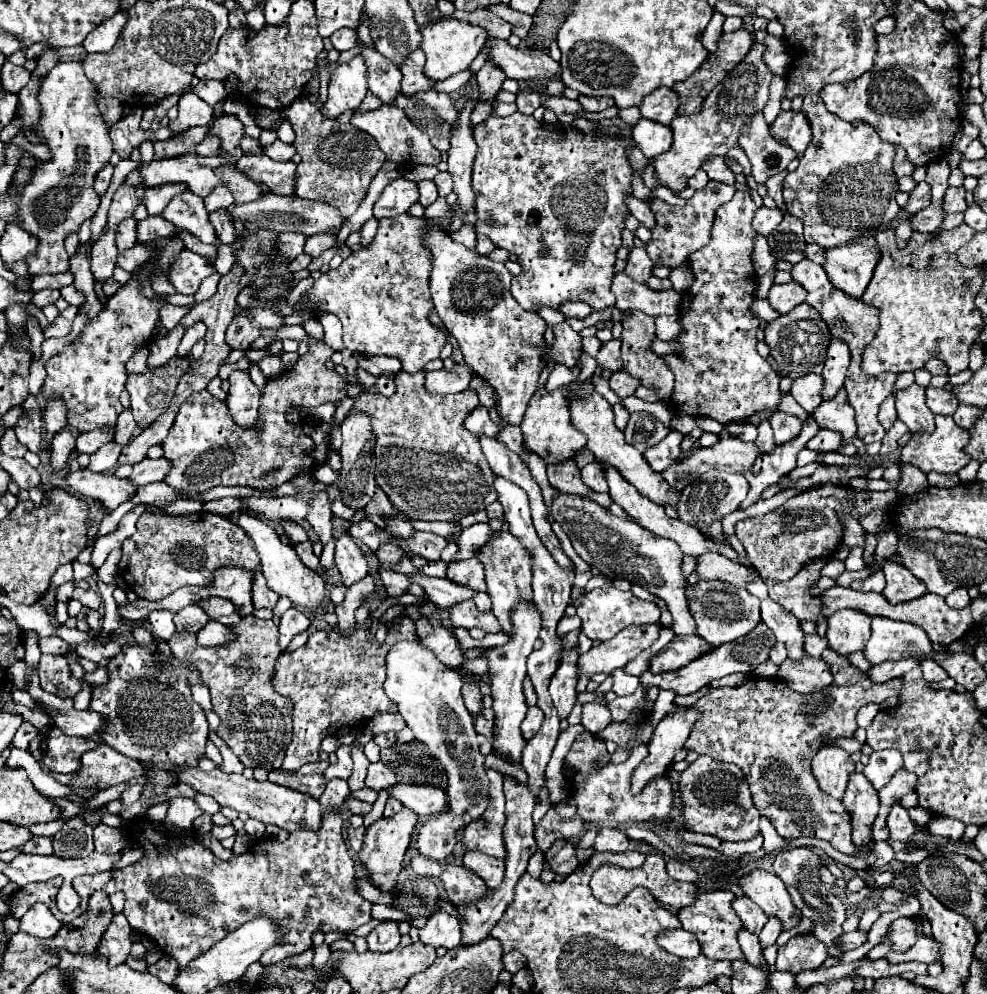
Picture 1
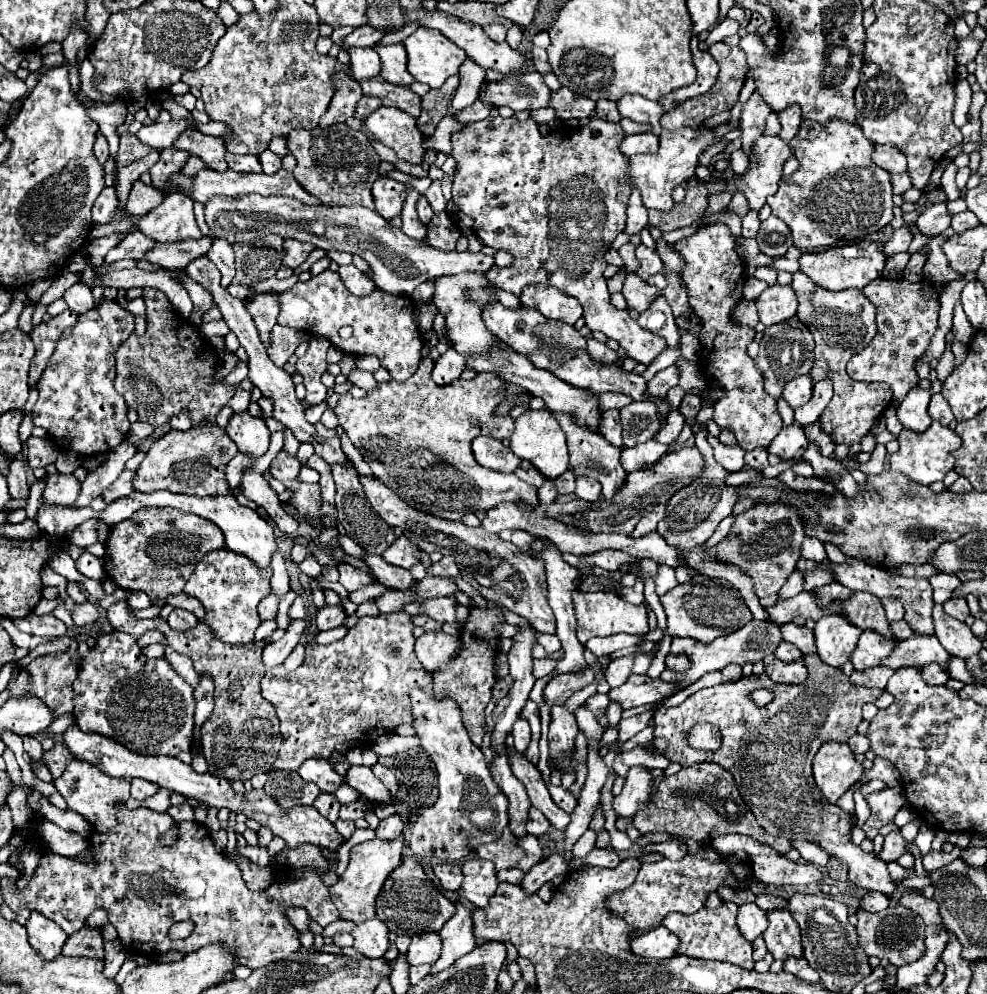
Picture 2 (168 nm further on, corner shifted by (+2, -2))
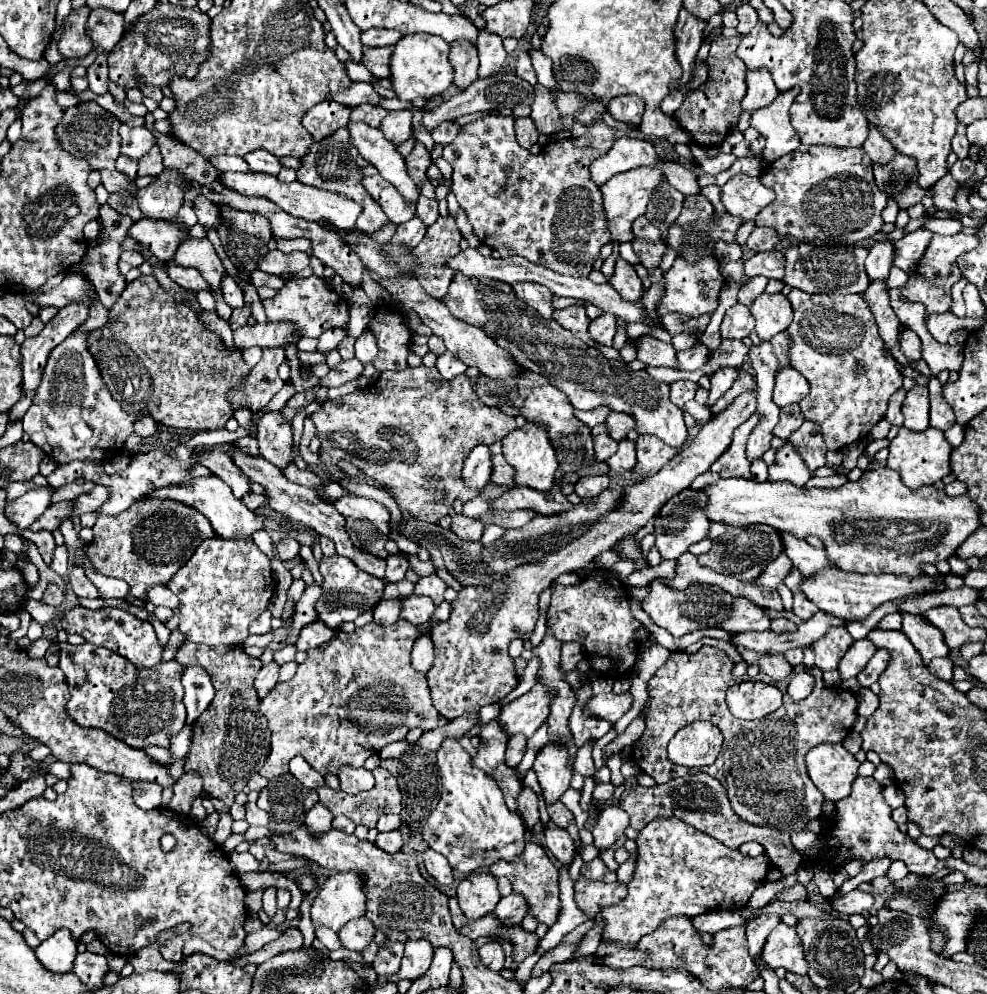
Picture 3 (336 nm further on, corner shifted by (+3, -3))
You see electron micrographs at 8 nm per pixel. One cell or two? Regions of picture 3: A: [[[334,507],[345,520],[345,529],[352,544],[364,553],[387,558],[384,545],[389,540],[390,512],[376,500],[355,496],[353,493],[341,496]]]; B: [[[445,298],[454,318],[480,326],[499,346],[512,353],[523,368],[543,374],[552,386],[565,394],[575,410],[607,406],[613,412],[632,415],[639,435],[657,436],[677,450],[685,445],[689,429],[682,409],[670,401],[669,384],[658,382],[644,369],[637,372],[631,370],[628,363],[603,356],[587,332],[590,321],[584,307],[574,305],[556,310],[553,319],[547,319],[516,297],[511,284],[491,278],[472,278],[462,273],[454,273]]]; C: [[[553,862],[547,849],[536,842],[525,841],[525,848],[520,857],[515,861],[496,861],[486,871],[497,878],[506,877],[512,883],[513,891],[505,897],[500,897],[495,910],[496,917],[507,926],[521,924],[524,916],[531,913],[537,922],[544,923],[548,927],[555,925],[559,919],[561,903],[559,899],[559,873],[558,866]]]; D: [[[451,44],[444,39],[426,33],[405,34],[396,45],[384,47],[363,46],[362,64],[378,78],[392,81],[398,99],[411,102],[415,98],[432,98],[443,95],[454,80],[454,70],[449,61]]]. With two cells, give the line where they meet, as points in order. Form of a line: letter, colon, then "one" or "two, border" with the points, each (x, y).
A: one
B: two, border (553, 319), (575, 337), (594, 347)
C: two, border (513, 891), (523, 896), (527, 902), (529, 912)
D: two, border (395, 45), (389, 66), (391, 76), (388, 78)

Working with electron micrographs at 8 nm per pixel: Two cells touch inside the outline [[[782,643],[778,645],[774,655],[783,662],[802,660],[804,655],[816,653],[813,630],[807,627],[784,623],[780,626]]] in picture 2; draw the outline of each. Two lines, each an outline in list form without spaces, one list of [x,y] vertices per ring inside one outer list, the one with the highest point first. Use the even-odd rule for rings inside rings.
[[[784,623],[780,626],[782,641],[790,643],[798,647],[802,651],[802,655],[816,653],[815,636],[813,630],[807,627],[794,625],[794,623]]]
[[[782,641],[782,643],[778,645],[774,655],[777,656],[777,659],[780,659],[780,661],[783,662],[799,661],[804,657],[804,655],[802,655],[802,651],[800,651],[798,647],[795,647],[795,645],[790,643],[786,643],[786,641]]]

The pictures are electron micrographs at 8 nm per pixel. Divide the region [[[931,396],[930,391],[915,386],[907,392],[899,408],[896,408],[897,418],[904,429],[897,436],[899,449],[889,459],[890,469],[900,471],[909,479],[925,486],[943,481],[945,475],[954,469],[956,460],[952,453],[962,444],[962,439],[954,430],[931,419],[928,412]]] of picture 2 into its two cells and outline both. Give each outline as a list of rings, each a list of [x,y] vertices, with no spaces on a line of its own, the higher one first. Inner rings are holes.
[[[915,386],[907,392],[905,399],[896,408],[896,414],[903,428],[922,433],[931,425],[932,419],[928,412],[931,399],[930,391]]]
[[[932,420],[931,425],[922,433],[904,428],[897,436],[897,441],[899,441],[899,449],[890,456],[890,469],[900,471],[909,479],[925,486],[943,481],[945,475],[954,469],[956,460],[952,453],[962,444],[962,439],[954,430],[952,431],[948,426],[941,425],[935,420]]]

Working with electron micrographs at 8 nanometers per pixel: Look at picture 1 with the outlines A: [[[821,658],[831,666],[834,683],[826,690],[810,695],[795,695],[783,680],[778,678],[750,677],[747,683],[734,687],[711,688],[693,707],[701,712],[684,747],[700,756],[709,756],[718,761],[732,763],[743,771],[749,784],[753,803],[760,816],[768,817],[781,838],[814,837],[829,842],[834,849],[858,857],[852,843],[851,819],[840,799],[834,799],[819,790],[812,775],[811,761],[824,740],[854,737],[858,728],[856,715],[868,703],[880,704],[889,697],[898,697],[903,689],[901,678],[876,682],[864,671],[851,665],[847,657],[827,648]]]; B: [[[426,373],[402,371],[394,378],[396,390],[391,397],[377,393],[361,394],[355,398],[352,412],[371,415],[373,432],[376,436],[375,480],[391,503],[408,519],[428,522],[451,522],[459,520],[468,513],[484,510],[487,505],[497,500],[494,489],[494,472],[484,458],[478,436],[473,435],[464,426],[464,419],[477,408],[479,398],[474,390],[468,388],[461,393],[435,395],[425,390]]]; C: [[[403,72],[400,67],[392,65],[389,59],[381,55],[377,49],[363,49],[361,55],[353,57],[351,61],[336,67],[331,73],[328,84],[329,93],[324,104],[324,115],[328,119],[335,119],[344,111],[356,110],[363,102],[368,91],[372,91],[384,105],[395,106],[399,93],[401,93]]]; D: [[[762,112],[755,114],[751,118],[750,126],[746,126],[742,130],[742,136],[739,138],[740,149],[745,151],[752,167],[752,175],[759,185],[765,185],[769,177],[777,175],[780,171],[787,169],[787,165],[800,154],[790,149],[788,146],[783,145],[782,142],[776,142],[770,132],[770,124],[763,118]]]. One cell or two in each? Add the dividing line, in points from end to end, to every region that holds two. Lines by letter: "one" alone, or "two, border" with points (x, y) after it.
A: one
B: one
C: two, border (361, 54), (367, 68), (368, 90)
D: one

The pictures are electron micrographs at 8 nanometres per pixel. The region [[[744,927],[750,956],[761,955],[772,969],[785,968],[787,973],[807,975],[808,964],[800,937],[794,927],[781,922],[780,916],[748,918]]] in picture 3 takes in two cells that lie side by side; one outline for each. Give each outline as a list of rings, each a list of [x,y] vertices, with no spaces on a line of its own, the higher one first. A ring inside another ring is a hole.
[[[761,915],[758,918],[746,920],[744,927],[750,956],[755,958],[756,955],[761,955],[768,935],[776,925],[779,925],[780,921],[780,916],[775,915]]]
[[[780,921],[768,935],[761,953],[768,967],[785,968],[787,973],[807,975],[808,964],[805,961],[800,937],[792,926]]]

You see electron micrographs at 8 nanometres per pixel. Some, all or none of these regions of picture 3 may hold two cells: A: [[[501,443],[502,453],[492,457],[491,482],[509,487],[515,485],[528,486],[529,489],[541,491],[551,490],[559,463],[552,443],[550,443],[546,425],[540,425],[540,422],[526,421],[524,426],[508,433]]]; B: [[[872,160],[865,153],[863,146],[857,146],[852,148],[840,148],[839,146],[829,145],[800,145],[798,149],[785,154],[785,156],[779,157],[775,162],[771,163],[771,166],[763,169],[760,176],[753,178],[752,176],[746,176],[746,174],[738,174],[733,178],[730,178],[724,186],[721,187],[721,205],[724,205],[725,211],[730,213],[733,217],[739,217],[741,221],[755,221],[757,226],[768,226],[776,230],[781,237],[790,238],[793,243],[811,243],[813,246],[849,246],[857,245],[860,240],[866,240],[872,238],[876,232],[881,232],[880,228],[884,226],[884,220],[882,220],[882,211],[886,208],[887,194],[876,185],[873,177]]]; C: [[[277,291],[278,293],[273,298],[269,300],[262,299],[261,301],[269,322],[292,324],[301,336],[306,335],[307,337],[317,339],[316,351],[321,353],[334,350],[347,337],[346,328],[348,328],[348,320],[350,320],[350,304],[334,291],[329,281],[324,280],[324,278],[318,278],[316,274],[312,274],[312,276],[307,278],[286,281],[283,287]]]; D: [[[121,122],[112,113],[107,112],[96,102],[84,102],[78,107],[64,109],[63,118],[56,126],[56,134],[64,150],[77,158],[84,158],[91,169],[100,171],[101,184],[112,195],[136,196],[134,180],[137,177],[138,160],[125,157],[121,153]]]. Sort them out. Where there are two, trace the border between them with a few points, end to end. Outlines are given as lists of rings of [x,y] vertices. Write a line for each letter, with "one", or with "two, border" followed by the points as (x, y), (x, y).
A: two, border (501, 453), (515, 470), (514, 484)
B: two, border (761, 175), (760, 179), (774, 191), (774, 198), (755, 216), (755, 220)
C: two, border (345, 331), (339, 326), (328, 328), (316, 338)
D: two, border (120, 152), (114, 159), (114, 166), (133, 180)

